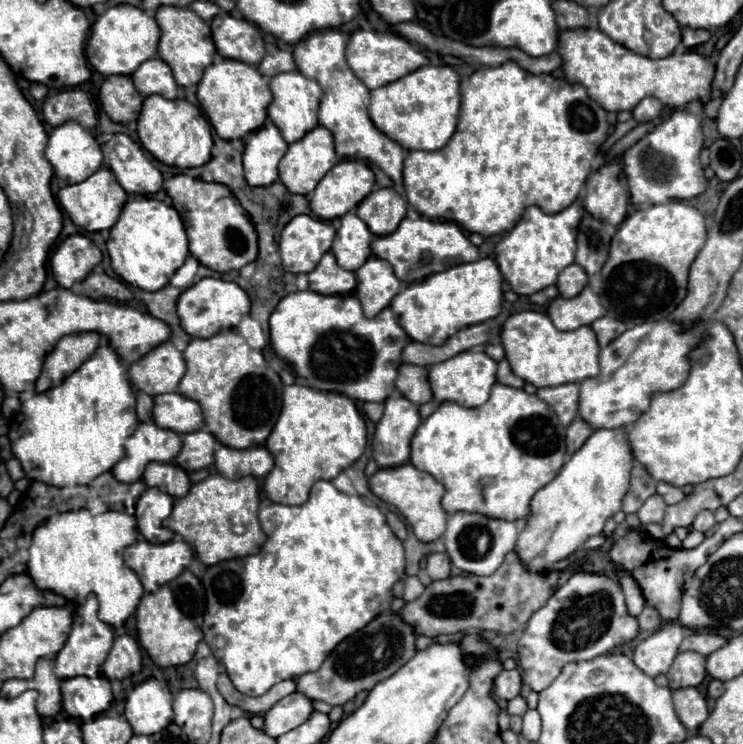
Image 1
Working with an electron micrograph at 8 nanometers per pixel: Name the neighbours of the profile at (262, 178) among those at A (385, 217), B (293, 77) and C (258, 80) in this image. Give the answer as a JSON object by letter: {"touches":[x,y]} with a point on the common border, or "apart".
{"A":"apart","B":{"touches":[279,130]},"C":{"touches":[257,129]}}

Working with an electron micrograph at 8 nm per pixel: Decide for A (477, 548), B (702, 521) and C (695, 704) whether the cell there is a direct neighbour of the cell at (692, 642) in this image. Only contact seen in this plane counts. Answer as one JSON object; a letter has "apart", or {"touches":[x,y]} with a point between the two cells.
{"A":"apart","B":"apart","C":"apart"}

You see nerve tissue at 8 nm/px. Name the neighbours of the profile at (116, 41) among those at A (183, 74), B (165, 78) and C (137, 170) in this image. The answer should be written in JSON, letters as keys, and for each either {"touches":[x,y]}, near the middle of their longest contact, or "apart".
{"A":{"touches":[160,34]},"B":{"touches":[141,64]},"C":"apart"}

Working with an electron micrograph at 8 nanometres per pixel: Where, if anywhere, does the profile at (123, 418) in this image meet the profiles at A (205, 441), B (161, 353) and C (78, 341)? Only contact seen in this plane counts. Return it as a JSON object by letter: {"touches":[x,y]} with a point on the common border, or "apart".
{"A":"apart","B":{"touches":[130,380]},"C":{"touches":[70,374]}}

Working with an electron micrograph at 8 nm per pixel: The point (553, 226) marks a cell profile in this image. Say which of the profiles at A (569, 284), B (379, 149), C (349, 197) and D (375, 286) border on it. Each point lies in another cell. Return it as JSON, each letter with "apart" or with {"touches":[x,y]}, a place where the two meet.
{"A":{"touches":[562,270]},"B":"apart","C":"apart","D":"apart"}

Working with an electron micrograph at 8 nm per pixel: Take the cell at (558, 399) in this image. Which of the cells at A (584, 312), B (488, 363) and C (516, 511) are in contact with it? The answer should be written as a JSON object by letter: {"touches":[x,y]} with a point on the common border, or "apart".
{"A":"apart","B":"apart","C":{"touches":[552,409]}}

